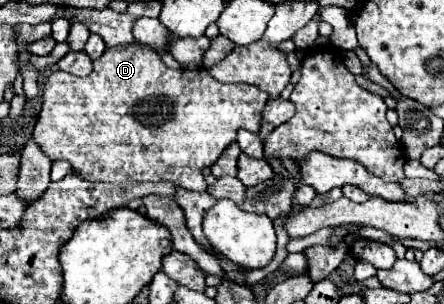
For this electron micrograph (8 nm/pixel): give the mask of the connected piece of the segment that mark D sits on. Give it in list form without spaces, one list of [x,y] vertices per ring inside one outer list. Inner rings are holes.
[[[132,42],[132,44],[124,44],[124,46],[114,46],[108,48],[98,60],[94,60],[94,70],[86,76],[72,76],[68,72],[62,70],[54,70],[46,82],[44,82],[44,90],[42,90],[42,110],[38,114],[36,126],[32,130],[32,138],[34,142],[40,146],[40,150],[54,162],[54,160],[66,160],[70,162],[72,170],[76,174],[80,174],[82,178],[88,180],[98,180],[98,182],[108,182],[108,184],[116,184],[116,182],[158,182],[158,180],[170,180],[176,182],[176,186],[182,186],[186,190],[196,190],[196,192],[204,192],[208,188],[204,176],[202,175],[202,168],[204,166],[212,166],[218,156],[224,152],[224,148],[228,144],[232,144],[236,140],[236,130],[238,128],[248,128],[250,132],[258,132],[260,128],[260,114],[264,110],[264,104],[268,100],[268,94],[258,90],[256,86],[250,84],[220,84],[218,80],[214,80],[204,68],[200,70],[172,70],[168,68],[160,54],[152,48],[148,48],[146,44],[140,42]]]

